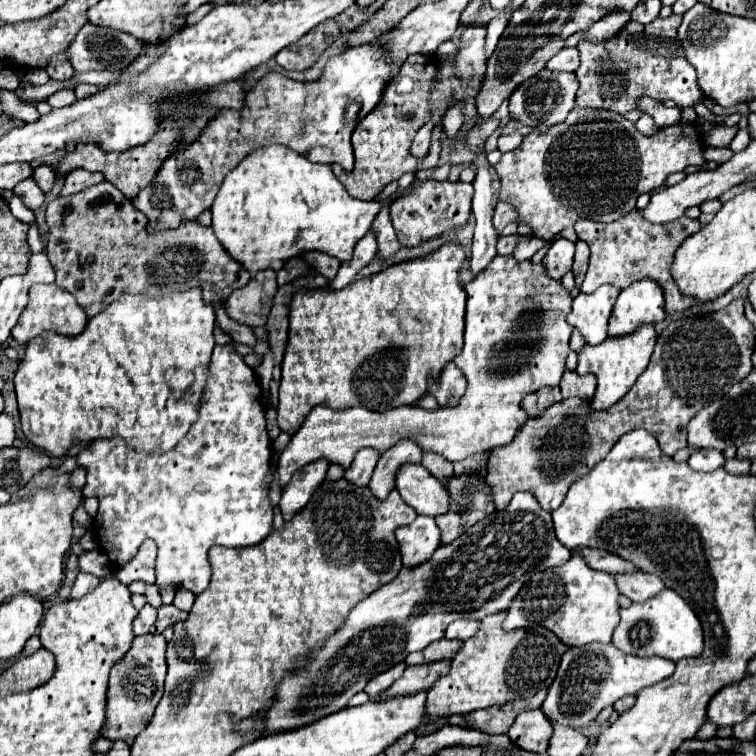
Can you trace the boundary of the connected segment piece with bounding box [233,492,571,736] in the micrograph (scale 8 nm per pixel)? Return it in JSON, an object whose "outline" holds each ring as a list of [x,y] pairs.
{"outline":[[[517,492],[509,506],[505,510],[495,510],[475,526],[467,528],[461,538],[457,538],[451,544],[443,544],[435,550],[435,554],[413,568],[403,566],[393,578],[393,582],[387,582],[379,590],[375,590],[369,598],[361,600],[345,618],[343,626],[329,634],[321,646],[315,650],[303,654],[299,658],[301,664],[297,664],[295,670],[291,670],[283,680],[279,682],[279,688],[275,688],[275,696],[269,708],[261,710],[259,714],[251,718],[243,718],[233,722],[233,730],[237,734],[253,734],[257,732],[257,722],[263,720],[263,730],[259,736],[269,736],[269,734],[281,734],[289,730],[297,730],[301,726],[309,726],[329,714],[335,714],[343,710],[349,700],[365,688],[365,684],[387,672],[391,666],[403,662],[411,652],[419,652],[431,642],[443,638],[445,628],[459,618],[467,620],[481,620],[485,616],[503,612],[511,606],[515,600],[517,592],[521,586],[529,580],[533,572],[547,570],[553,566],[561,566],[571,558],[571,550],[565,548],[557,538],[551,522],[551,514],[539,506],[539,502],[527,494],[527,492]]]}

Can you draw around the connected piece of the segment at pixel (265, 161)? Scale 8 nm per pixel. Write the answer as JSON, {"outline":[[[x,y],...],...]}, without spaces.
{"outline":[[[271,144],[261,146],[259,150],[253,150],[235,166],[223,180],[211,212],[213,212],[213,232],[223,244],[223,248],[251,274],[259,270],[279,270],[289,258],[295,258],[301,252],[307,250],[319,250],[323,254],[335,256],[341,262],[349,260],[353,254],[355,244],[369,232],[371,222],[383,202],[363,202],[357,198],[351,198],[347,194],[345,186],[335,178],[329,164],[313,164],[305,156],[293,152],[287,146]]]}

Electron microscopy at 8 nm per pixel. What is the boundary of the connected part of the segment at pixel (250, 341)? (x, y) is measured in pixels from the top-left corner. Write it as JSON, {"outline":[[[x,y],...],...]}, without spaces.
{"outline":[[[219,306],[219,308],[215,310],[215,314],[217,314],[219,326],[223,328],[223,332],[227,332],[227,334],[231,336],[233,342],[239,342],[239,344],[245,344],[245,346],[251,346],[251,348],[255,346],[255,340],[257,340],[257,338],[255,338],[253,330],[251,330],[249,326],[239,324],[239,322],[235,322],[233,318],[229,318],[223,306]]]}

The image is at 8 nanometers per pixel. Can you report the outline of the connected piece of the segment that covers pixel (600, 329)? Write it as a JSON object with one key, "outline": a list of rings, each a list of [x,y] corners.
{"outline":[[[603,284],[595,292],[581,292],[573,300],[573,310],[567,316],[567,322],[583,334],[587,344],[601,344],[609,336],[607,320],[611,316],[617,296],[619,290],[615,290],[615,286]]]}

